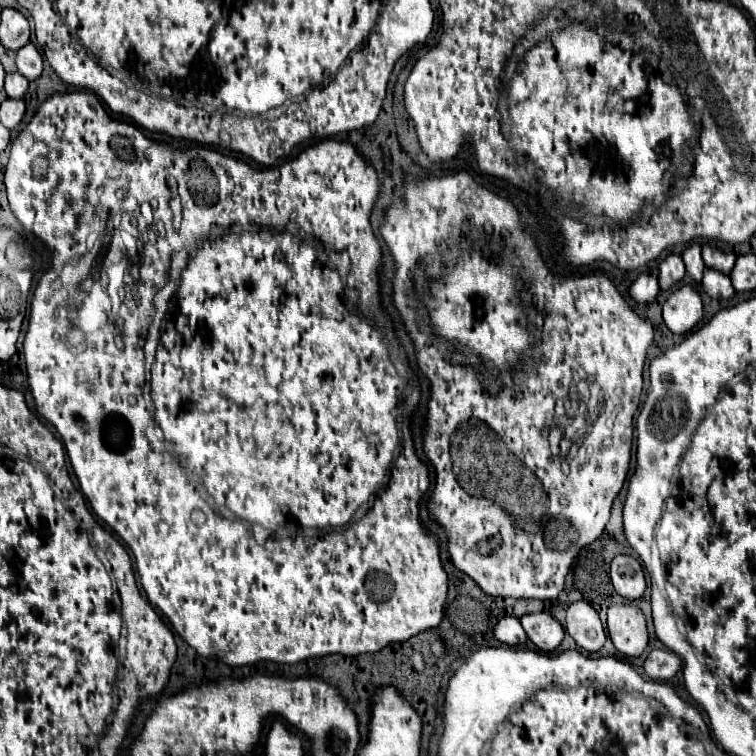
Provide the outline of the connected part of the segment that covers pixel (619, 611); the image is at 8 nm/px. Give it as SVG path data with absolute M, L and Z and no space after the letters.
M612 605L608 609L608 633L614 647L626 657L640 657L648 645L646 619L636 605Z

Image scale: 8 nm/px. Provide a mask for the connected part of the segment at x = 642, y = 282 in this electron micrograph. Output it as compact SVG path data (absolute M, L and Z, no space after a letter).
M646 271L642 273L630 287L630 297L638 303L638 305L648 305L656 299L658 295L658 275L656 271Z

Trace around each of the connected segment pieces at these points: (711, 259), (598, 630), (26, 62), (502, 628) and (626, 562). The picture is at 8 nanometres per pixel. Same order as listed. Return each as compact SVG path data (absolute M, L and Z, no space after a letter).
M704 245L702 247L702 259L704 259L706 267L730 275L730 271L734 267L734 261L736 261L736 255L734 253L724 253L724 251L714 249L710 245Z
M576 601L568 607L566 631L572 635L576 645L588 653L600 651L600 647L606 641L606 633L598 611L586 601Z
M28 43L28 45L24 45L24 47L18 51L16 65L18 65L18 71L20 71L28 81L34 81L34 79L40 77L40 73L42 73L42 55L38 53L38 49L36 49L34 43Z
M502 617L494 627L494 635L506 645L520 645L526 641L526 631L522 631L518 617Z
M618 555L610 563L610 579L614 591L626 599L638 599L646 591L646 577L640 563L630 555Z

